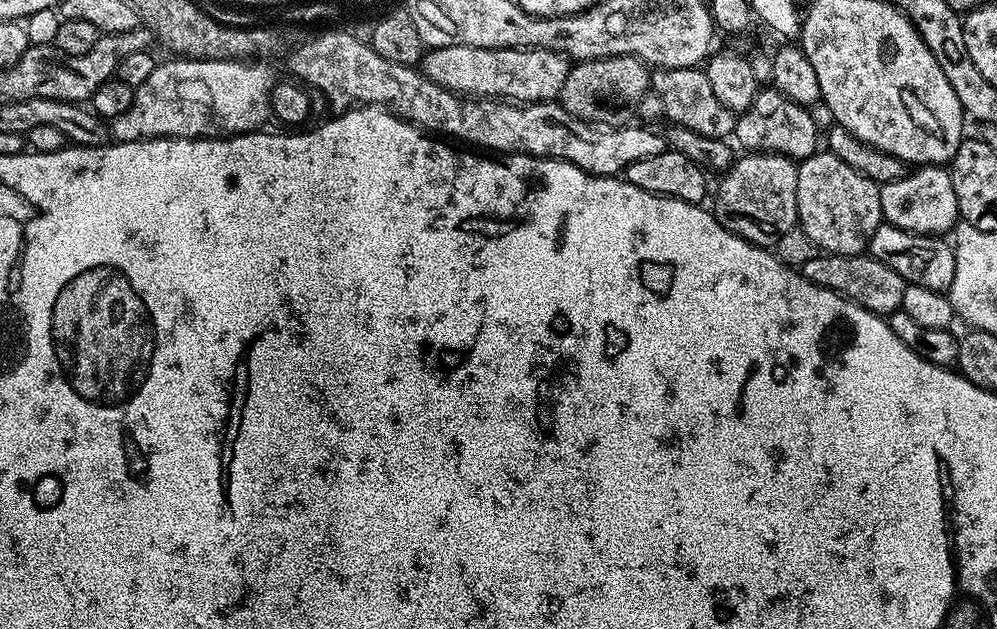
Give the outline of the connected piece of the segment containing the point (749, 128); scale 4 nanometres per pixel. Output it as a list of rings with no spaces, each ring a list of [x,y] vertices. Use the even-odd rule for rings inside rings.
[[[771,86],[757,91],[752,105],[736,117],[735,143],[740,143],[748,152],[773,152],[799,162],[817,152],[816,137],[818,131],[809,109],[786,98]]]

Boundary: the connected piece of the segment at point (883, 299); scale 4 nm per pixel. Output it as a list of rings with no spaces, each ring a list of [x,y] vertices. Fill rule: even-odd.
[[[833,252],[817,254],[810,258],[810,262],[802,265],[802,275],[818,286],[834,290],[847,300],[853,300],[855,304],[870,310],[876,316],[887,318],[893,312],[901,311],[900,303],[906,287],[903,278],[894,270],[890,270],[886,262],[876,260],[873,256],[867,254],[839,256]]]

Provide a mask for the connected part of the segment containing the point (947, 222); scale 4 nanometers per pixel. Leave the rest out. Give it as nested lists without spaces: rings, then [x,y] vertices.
[[[925,164],[894,182],[881,184],[880,215],[883,223],[910,230],[914,234],[943,237],[951,233],[960,220],[958,194],[954,194],[951,171],[944,166]]]

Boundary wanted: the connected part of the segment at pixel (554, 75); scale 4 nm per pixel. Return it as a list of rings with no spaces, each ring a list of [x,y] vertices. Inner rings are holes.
[[[446,46],[428,48],[418,67],[430,82],[438,82],[438,86],[451,92],[523,106],[555,101],[568,77],[570,61],[562,52],[542,48]]]

